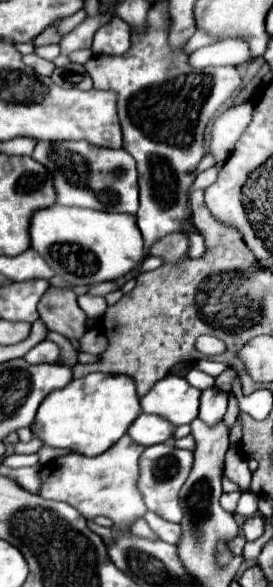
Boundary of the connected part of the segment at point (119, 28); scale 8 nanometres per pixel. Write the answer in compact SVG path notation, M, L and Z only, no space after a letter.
M116 16L112 18L110 24L102 26L96 32L92 44L94 54L124 54L128 48L130 48L130 26Z

